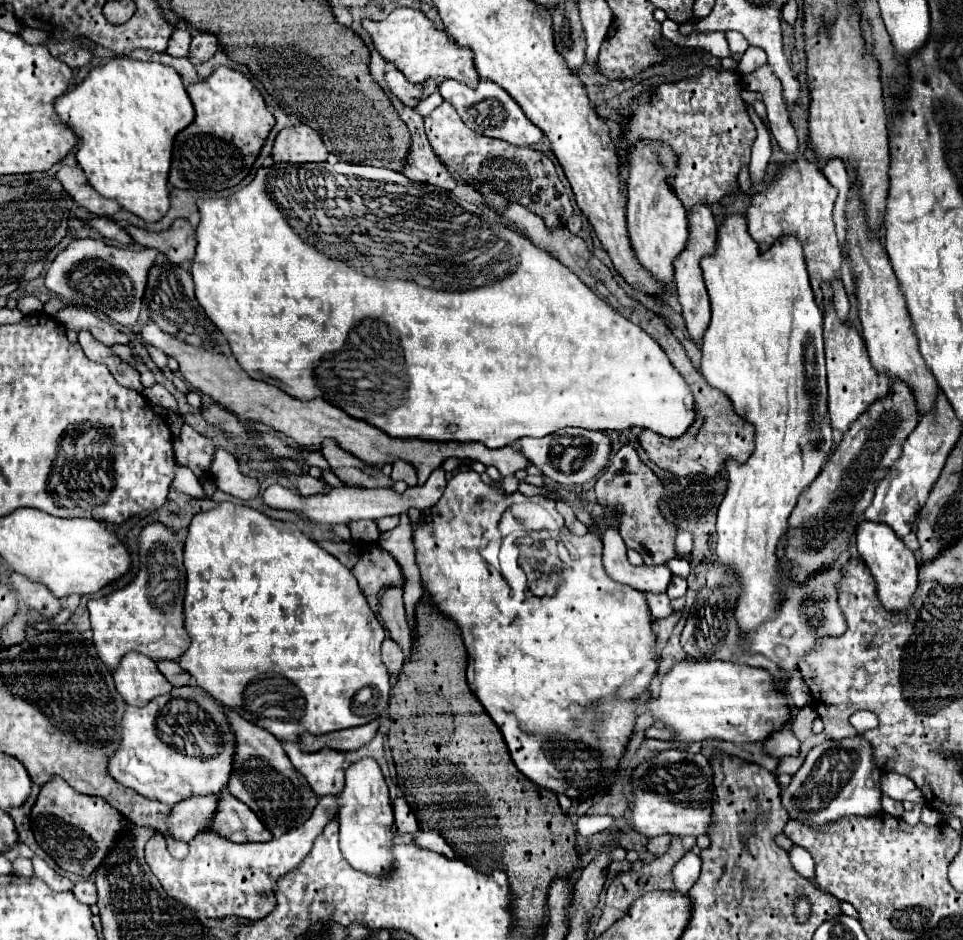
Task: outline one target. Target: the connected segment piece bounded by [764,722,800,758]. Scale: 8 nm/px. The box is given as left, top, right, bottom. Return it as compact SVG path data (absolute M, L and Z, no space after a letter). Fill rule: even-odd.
M792 722L786 724L778 734L772 734L764 744L766 744L766 750L778 758L798 756L798 748L800 748L800 742L792 734Z

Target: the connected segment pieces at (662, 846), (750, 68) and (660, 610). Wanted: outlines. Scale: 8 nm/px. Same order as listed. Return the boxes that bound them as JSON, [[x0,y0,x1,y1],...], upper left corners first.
[[646,834,670,856],[737,47,765,75],[646,594,672,618]]

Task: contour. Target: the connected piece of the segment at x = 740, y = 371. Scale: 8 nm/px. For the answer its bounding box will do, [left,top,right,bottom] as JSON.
[700,214,846,672]

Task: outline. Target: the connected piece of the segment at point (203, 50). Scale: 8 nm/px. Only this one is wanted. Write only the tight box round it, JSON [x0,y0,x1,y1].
[190,32,220,62]

